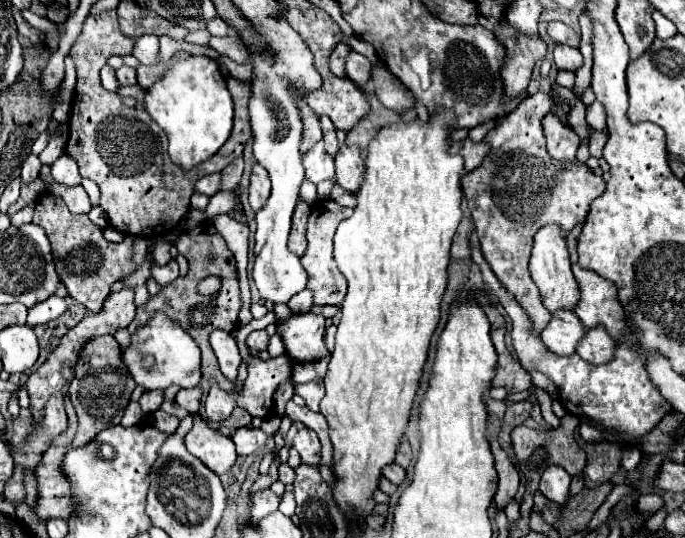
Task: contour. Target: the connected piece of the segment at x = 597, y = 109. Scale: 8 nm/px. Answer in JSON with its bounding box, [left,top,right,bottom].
[587,102,605,130]

